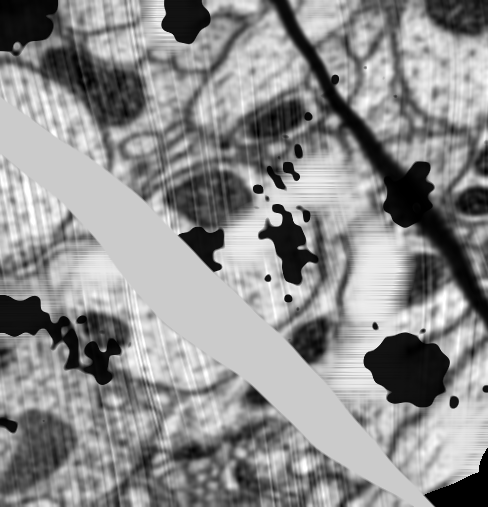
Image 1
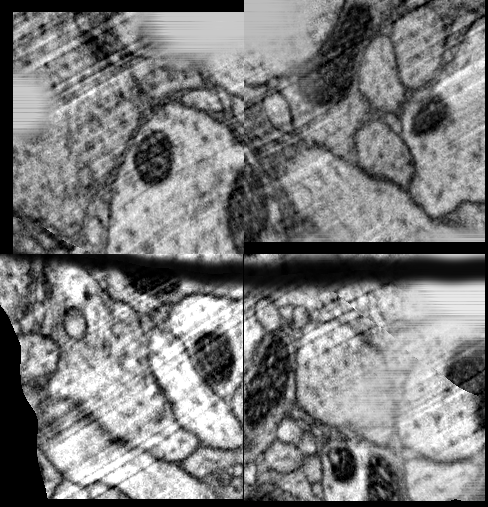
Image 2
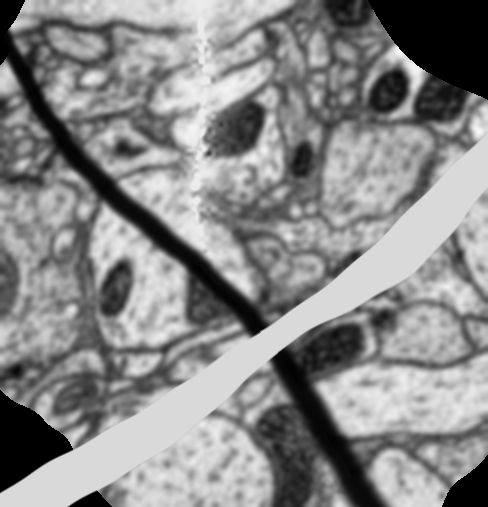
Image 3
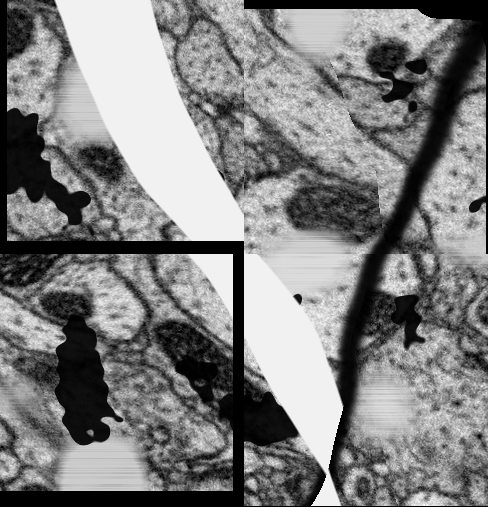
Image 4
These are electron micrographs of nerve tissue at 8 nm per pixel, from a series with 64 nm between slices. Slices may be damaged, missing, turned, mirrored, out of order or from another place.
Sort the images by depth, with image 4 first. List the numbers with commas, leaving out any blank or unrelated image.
4, 2, 1, 3

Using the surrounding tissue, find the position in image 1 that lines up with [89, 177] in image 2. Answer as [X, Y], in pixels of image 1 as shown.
[114, 393]

